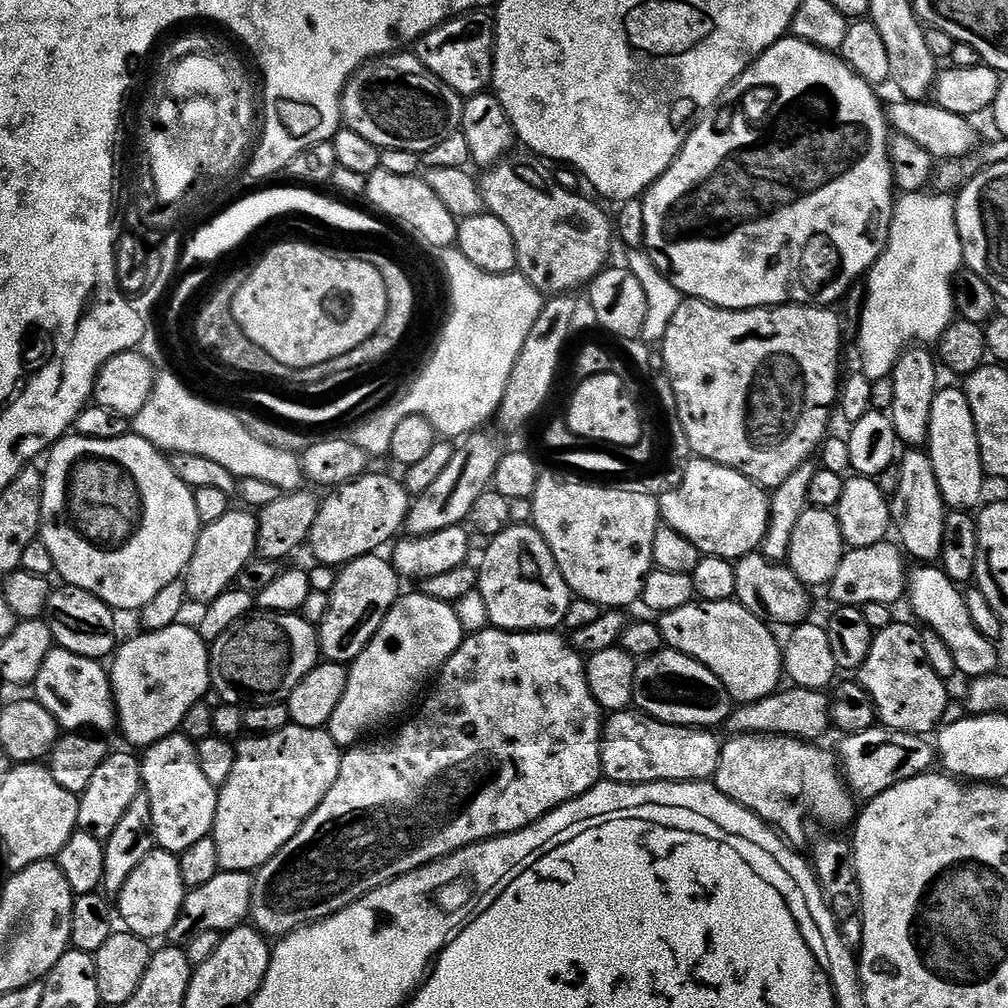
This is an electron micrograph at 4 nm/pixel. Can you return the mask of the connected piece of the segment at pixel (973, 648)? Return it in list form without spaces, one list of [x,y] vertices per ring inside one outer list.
[[[922,564],[911,569],[908,576],[907,599],[915,614],[931,631],[936,632],[948,644],[955,660],[956,669],[969,679],[976,679],[995,673],[1000,666],[997,645],[977,630],[967,597],[941,567]]]

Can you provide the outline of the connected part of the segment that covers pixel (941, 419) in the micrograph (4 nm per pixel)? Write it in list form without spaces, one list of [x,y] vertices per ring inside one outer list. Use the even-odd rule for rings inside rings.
[[[963,387],[942,389],[932,399],[926,453],[933,462],[945,505],[952,510],[975,509],[981,503],[980,495],[984,492],[986,473],[978,450],[974,414],[970,414],[970,402]]]

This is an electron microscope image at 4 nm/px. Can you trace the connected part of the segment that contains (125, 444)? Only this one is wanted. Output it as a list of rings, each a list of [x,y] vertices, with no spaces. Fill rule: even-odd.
[[[68,434],[52,445],[46,456],[47,460],[48,465],[43,465],[42,468],[44,493],[42,494],[42,510],[40,511],[39,539],[44,541],[46,550],[50,550],[55,575],[57,577],[60,575],[64,579],[65,585],[86,590],[121,613],[124,611],[136,614],[146,607],[166,586],[170,586],[172,582],[185,575],[190,558],[194,554],[196,539],[200,537],[202,525],[198,518],[195,491],[179,477],[172,468],[171,459],[161,449],[155,448],[149,440],[143,440],[141,436],[135,434],[113,440],[95,440],[89,436]]]

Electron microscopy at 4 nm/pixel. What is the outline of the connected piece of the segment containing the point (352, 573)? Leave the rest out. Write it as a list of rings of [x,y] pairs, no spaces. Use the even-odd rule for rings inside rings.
[[[377,553],[359,556],[337,573],[327,614],[318,626],[321,655],[329,663],[350,664],[356,660],[400,598],[401,577],[391,561],[382,557],[383,555]]]

